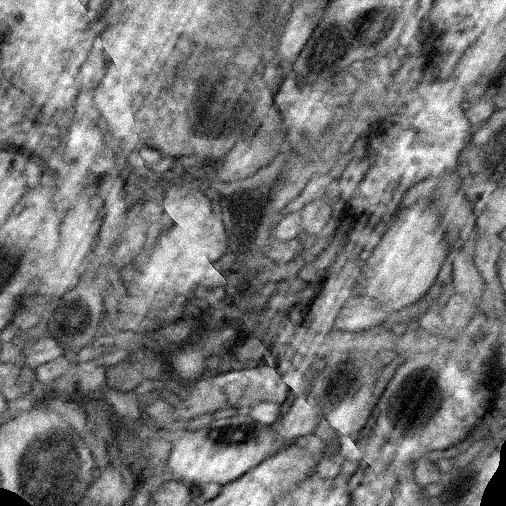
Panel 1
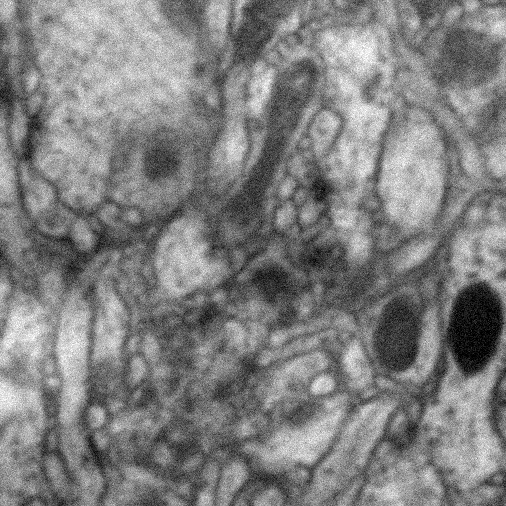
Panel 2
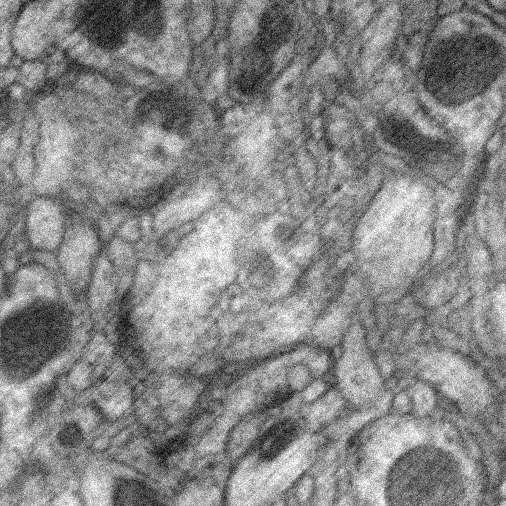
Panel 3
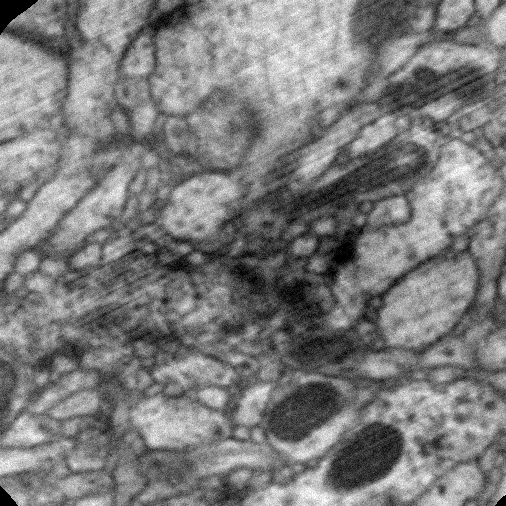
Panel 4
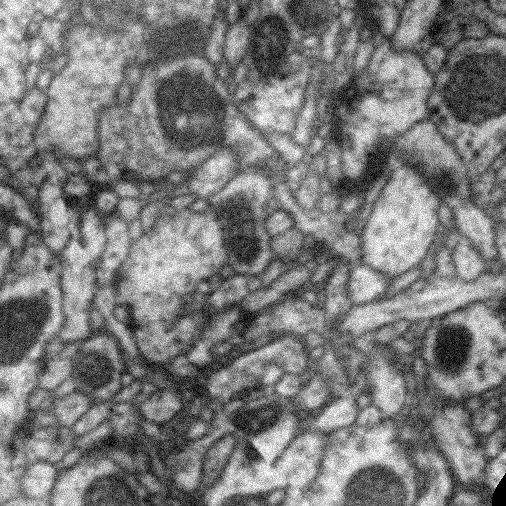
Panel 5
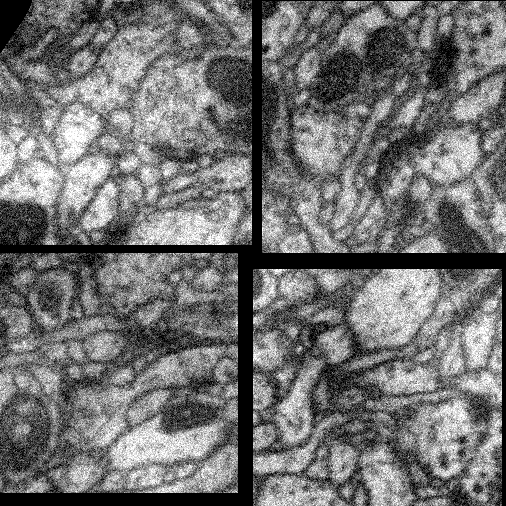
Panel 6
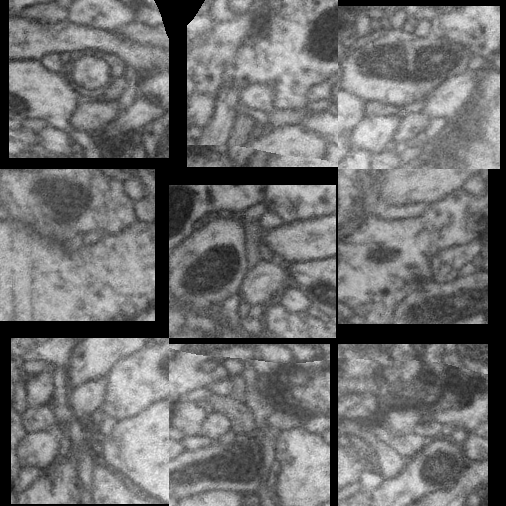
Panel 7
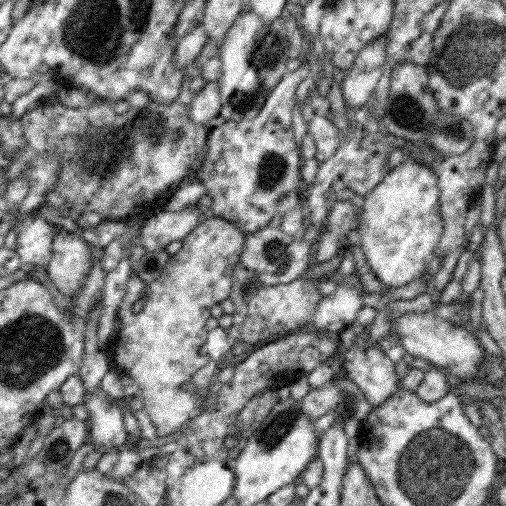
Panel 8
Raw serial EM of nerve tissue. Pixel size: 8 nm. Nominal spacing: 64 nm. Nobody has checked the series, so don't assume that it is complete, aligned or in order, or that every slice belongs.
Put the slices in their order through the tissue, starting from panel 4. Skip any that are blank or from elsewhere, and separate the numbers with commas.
4, 2, 7, 1, 5, 6, 3, 8

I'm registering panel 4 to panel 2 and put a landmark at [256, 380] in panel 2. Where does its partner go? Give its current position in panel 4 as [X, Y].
[168, 347]

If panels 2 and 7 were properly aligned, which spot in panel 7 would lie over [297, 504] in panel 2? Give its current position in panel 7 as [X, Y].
[75, 47]

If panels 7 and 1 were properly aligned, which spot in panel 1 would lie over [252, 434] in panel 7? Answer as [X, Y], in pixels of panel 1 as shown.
[252, 234]

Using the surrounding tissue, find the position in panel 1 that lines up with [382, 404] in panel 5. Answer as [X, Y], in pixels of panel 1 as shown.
[347, 457]

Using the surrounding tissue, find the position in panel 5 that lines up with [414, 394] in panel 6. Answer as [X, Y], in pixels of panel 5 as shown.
[440, 315]

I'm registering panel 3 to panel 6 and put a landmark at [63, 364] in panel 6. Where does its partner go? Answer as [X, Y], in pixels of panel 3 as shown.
[148, 440]

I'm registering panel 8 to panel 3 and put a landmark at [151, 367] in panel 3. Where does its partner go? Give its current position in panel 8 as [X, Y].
[142, 384]

